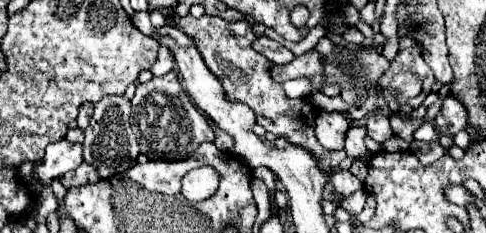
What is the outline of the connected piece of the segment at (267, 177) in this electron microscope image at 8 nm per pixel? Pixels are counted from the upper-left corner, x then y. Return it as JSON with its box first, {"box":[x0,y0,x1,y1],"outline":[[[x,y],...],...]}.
{"box":[254,167,276,193],"outline":[[[258,167],[258,169],[254,169],[254,177],[260,177],[266,185],[268,185],[268,189],[270,189],[270,193],[274,193],[276,191],[276,175],[270,171],[270,169],[266,169],[266,167]]]}

